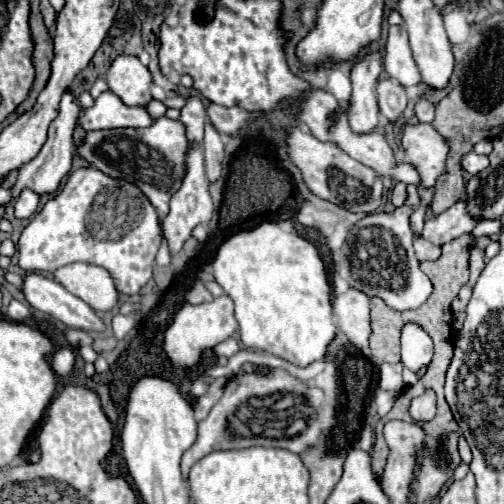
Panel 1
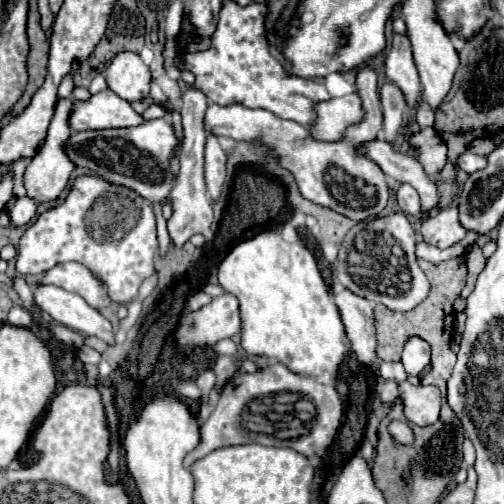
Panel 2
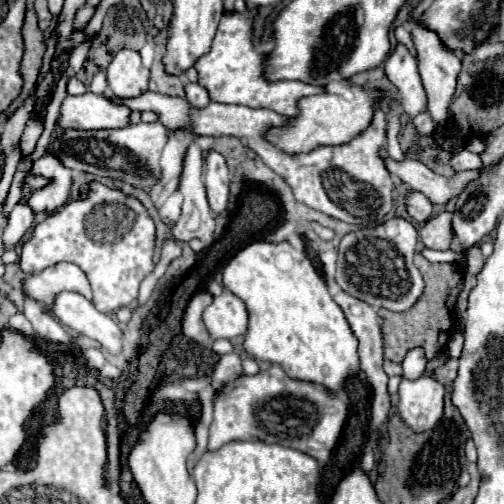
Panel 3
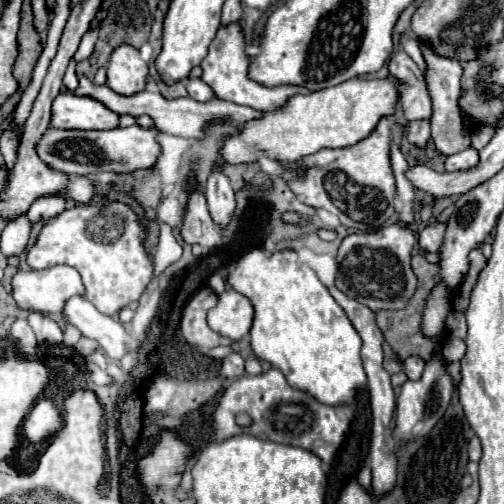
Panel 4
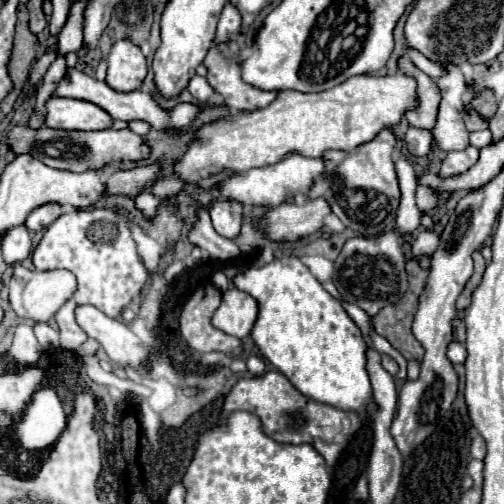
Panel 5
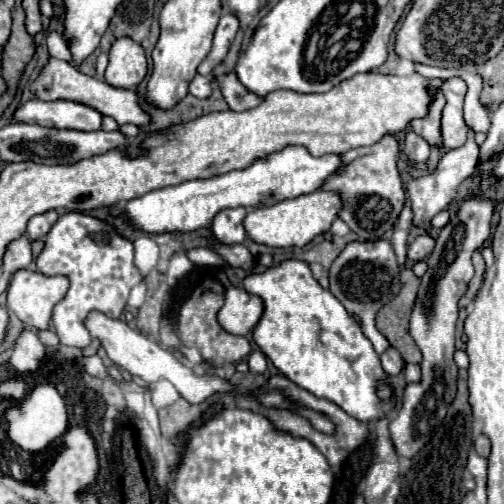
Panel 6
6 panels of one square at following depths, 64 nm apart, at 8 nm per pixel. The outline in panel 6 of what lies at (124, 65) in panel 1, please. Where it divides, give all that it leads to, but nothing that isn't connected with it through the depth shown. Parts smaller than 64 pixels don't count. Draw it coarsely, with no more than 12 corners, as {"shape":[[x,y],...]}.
{"shape":[[118,38],[110,48],[106,82],[136,88],[148,60],[140,44]]}

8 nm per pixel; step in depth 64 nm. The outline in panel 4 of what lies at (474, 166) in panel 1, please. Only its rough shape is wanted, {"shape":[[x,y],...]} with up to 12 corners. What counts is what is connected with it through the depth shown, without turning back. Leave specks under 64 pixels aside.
{"shape":[[466,148],[446,158],[446,170],[466,170],[478,164],[478,152]]}

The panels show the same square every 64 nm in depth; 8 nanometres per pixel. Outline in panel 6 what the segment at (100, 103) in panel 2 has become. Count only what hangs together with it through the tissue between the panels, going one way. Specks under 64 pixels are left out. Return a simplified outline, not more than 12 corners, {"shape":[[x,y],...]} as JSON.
{"shape":[[30,100],[18,122],[100,130],[102,114],[72,100]]}

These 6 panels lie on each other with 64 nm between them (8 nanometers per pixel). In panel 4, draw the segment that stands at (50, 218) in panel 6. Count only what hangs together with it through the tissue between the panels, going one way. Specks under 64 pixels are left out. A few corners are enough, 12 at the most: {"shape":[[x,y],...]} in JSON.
{"shape":[[40,196],[30,222],[48,220],[66,208],[64,196]]}

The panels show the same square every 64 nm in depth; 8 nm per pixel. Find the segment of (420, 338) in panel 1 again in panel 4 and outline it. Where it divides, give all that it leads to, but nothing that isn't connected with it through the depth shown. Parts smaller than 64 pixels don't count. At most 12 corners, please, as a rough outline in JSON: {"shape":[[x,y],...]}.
{"shape":[[420,356],[404,360],[404,374],[408,380],[418,380],[424,372]]}

